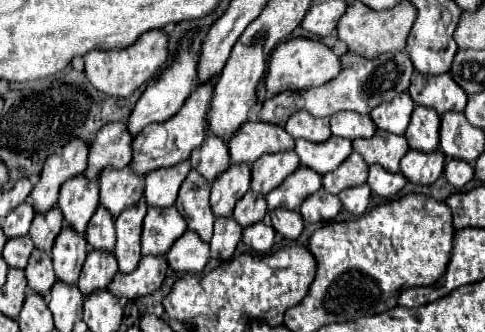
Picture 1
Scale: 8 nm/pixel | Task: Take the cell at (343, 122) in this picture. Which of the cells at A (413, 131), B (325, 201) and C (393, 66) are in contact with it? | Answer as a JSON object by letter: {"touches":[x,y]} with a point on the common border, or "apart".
{"A":"apart","B":"apart","C":{"touches":[350,111]}}

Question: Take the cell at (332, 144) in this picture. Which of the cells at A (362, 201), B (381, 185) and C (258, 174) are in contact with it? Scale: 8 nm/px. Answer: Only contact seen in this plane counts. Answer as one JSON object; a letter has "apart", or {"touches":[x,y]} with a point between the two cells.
{"A":"apart","B":"apart","C":{"touches":[298,156]}}

